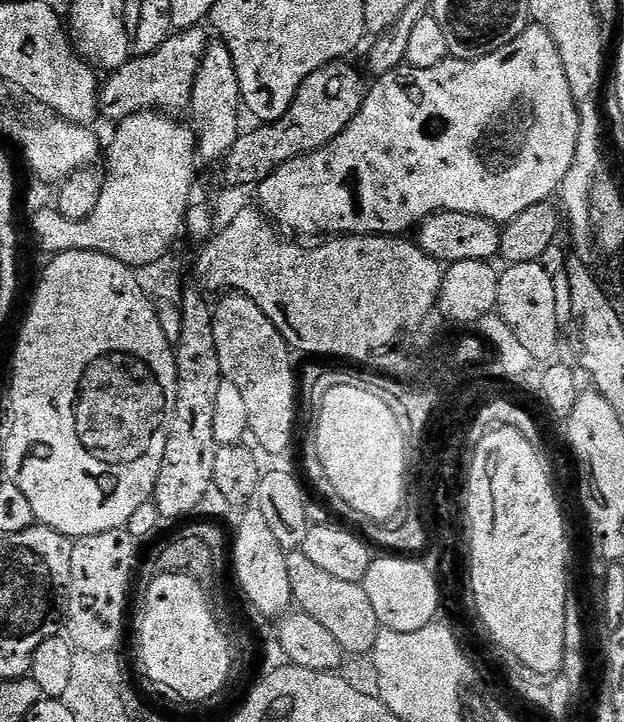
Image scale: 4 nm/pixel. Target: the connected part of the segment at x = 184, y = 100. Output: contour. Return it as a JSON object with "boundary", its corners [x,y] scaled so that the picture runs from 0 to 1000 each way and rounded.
{"boundary":[[[327,36],[284,43],[239,78],[218,78],[178,101],[160,123],[159,159],[178,169],[191,169],[223,155],[300,157],[308,141],[311,114],[337,60],[332,43],[335,40]]]}

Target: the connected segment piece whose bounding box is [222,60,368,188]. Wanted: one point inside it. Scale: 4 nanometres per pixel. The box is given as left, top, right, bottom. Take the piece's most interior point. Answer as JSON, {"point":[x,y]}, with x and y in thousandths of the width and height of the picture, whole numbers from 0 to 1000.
{"point":[521,145]}

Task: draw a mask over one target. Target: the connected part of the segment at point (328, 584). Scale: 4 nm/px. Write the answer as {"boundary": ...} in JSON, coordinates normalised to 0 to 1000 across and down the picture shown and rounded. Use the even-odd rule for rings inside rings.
{"boundary":[[[486,762],[460,766],[458,791],[465,794],[465,817],[473,841],[503,856],[529,878],[535,878],[542,895],[553,904],[595,904],[612,874],[606,850],[599,850],[599,839],[593,839],[593,823],[587,823],[582,807],[548,806],[548,801],[535,801],[535,795],[524,794],[497,773],[490,773]]]}

